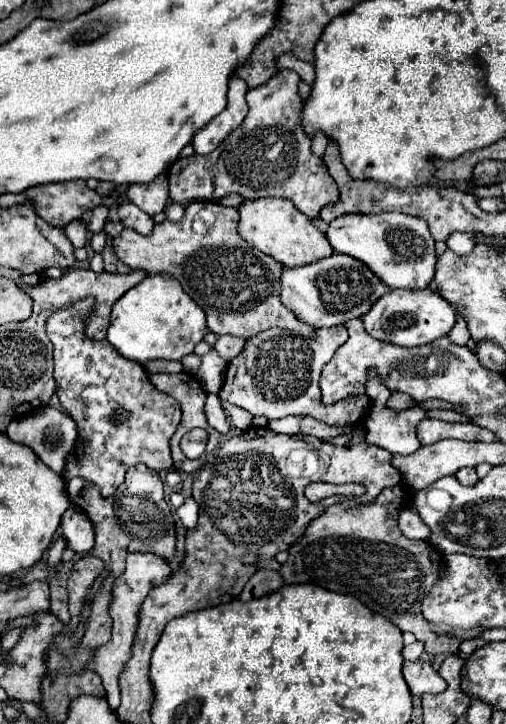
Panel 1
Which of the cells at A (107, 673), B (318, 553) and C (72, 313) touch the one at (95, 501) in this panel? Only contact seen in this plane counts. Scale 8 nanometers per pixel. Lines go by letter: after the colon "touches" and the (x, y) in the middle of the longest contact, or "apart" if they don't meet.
A: touches (111, 588)
B: apart
C: touches (118, 485)

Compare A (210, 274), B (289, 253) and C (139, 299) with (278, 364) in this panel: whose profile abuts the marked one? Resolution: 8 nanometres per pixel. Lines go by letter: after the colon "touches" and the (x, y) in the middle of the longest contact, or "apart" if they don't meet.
A: touches (283, 328)
B: apart
C: apart

